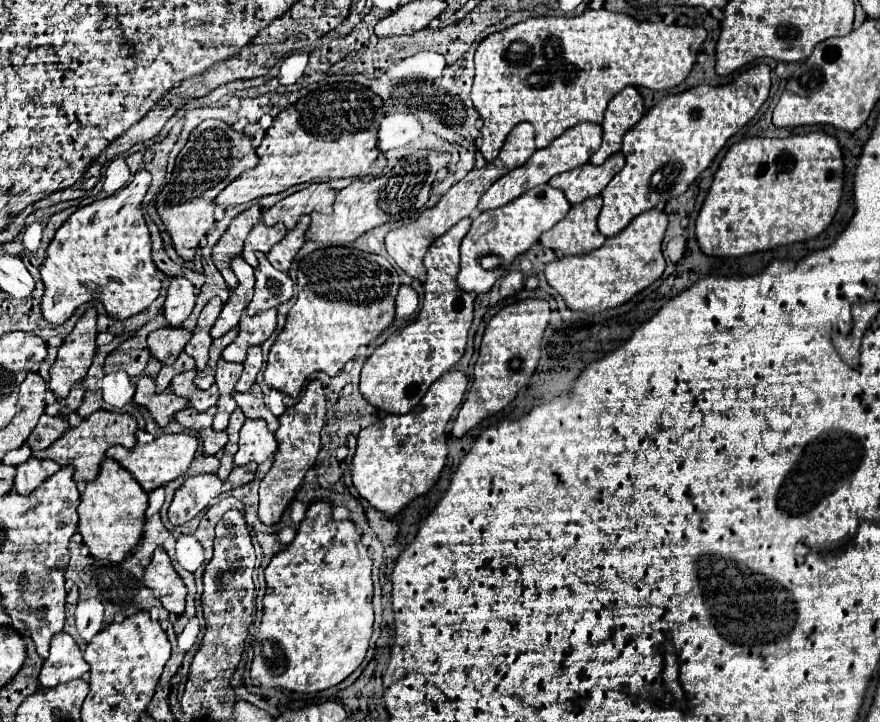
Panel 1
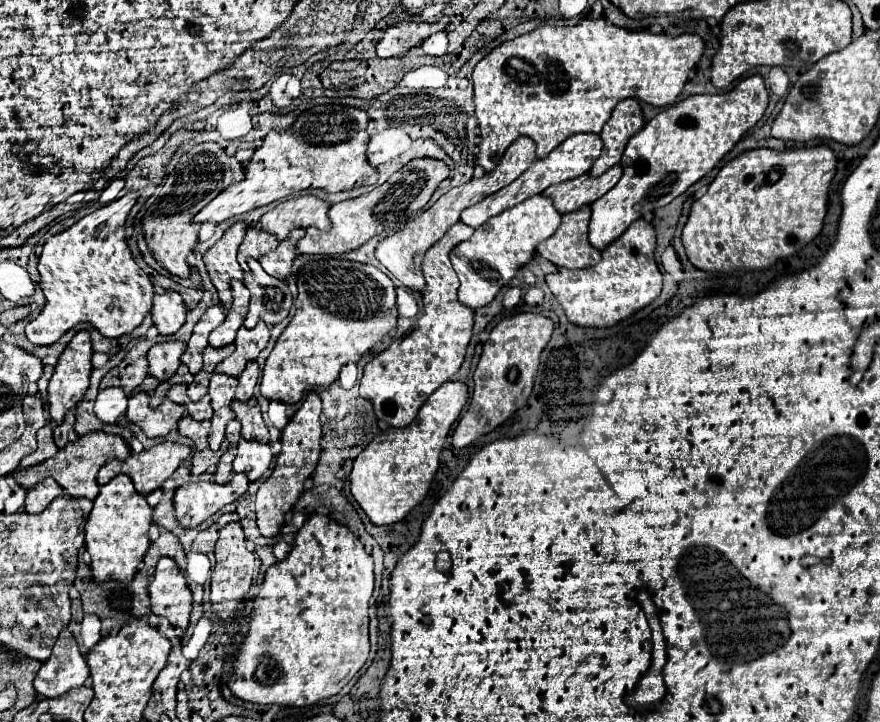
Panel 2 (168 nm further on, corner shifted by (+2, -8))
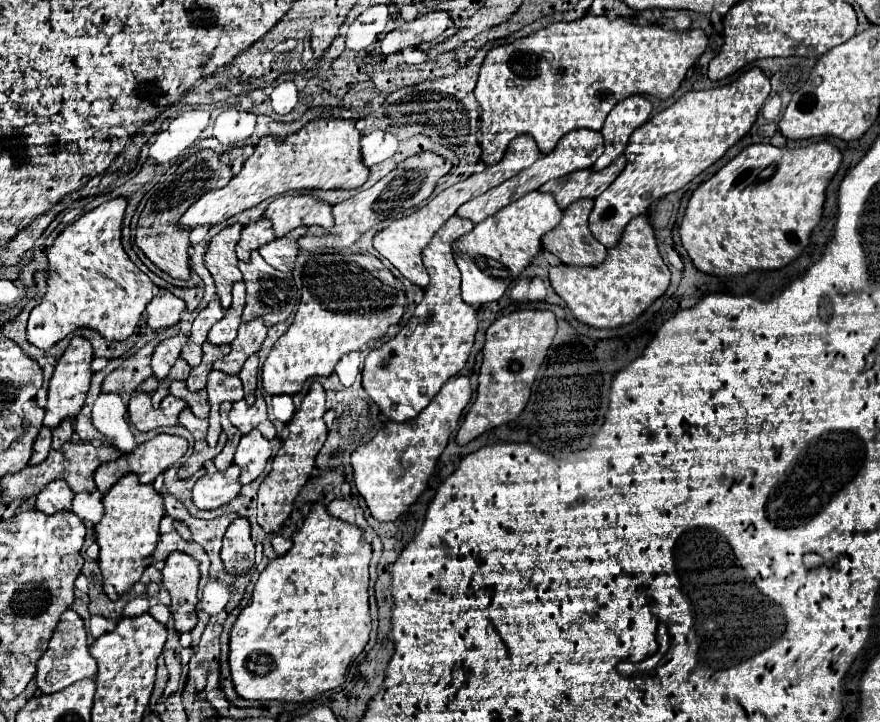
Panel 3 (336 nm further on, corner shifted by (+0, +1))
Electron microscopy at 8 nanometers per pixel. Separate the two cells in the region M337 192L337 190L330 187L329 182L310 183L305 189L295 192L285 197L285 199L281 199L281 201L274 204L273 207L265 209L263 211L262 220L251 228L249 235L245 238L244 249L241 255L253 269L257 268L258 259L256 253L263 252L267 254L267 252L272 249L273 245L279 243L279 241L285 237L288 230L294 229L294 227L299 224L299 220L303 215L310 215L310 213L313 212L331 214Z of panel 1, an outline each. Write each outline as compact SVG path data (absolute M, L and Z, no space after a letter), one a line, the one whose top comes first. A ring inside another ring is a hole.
M329 182L310 183L305 189L265 209L261 221L268 226L284 223L287 230L294 229L303 215L310 215L313 212L331 214L337 192L330 187Z
M260 221L251 228L249 235L245 238L244 249L241 255L255 269L257 268L258 260L256 253L263 252L267 254L273 245L279 243L287 233L287 226L284 226L284 223L268 226Z

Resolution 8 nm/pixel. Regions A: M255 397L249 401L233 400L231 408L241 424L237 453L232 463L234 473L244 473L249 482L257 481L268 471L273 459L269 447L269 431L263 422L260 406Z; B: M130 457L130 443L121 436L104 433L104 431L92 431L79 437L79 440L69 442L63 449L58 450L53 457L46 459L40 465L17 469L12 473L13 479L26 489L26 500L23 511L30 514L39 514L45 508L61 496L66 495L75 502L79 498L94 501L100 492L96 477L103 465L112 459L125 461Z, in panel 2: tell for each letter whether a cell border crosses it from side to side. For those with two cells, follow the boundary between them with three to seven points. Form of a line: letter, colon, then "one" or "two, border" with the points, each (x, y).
A: two, border (241, 438), (258, 440), (268, 444)
B: two, border (26, 491), (34, 487), (46, 476), (50, 476), (65, 494)

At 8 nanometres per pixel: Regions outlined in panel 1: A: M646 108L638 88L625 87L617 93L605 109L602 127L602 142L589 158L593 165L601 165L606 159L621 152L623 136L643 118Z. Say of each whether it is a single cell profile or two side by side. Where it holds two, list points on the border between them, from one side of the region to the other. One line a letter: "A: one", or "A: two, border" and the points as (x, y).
A: one

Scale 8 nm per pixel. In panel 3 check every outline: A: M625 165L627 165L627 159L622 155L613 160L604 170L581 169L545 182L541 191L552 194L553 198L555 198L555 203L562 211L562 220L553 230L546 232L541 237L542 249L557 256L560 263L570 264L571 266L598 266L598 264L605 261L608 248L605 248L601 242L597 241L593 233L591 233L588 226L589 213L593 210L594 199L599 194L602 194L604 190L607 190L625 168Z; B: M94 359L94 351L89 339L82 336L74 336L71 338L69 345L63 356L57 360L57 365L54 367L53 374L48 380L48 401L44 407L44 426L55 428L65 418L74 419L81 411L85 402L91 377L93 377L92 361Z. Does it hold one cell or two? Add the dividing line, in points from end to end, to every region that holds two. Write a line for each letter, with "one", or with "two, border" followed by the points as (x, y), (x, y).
A: two, border (593, 199), (591, 197), (580, 197), (562, 211)
B: one

